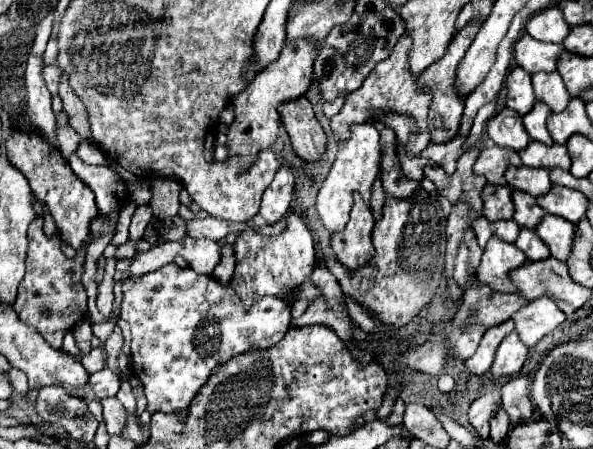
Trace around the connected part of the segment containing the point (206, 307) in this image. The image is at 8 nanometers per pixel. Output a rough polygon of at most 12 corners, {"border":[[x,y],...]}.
{"border":[[169,263],[123,281],[131,369],[153,413],[191,405],[217,365],[277,345],[291,307],[245,311]]}

